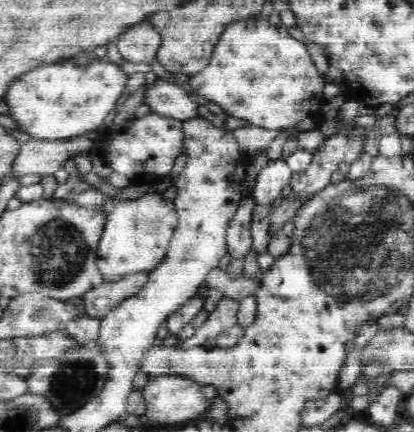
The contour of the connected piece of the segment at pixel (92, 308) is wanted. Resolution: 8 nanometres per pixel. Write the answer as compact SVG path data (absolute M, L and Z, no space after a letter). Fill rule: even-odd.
M137 270L111 280L104 278L99 286L93 287L82 296L86 314L100 318L105 316L117 302L137 294L149 280L151 271Z

